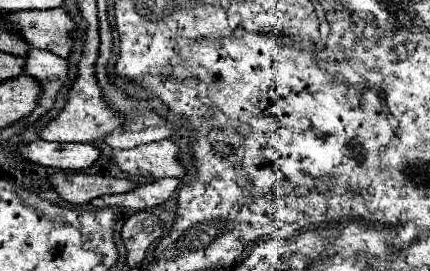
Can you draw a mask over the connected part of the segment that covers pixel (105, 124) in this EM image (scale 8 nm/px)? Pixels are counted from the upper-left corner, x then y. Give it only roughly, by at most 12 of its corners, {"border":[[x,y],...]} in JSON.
{"border":[[96,60],[76,64],[66,106],[38,134],[96,142],[124,118],[100,98]]}

